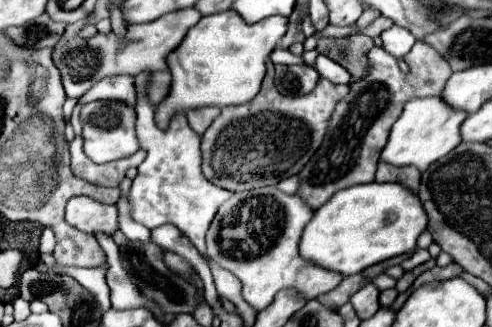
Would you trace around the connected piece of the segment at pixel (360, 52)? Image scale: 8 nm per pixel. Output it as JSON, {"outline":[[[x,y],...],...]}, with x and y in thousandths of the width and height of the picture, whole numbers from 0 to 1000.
{"outline":[[[724,101],[695,119],[650,113],[642,138],[646,162],[691,193],[715,229],[715,248],[728,248],[748,217],[748,156],[756,144],[760,125],[740,101]]]}

